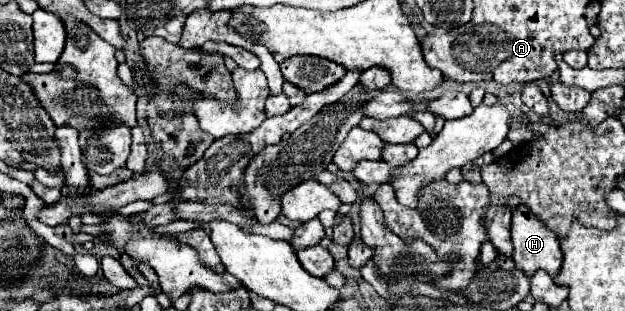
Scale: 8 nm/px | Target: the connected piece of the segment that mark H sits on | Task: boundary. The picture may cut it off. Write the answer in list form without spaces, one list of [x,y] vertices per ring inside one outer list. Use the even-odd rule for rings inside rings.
[[[520,204],[512,212],[512,260],[526,274],[542,268],[552,272],[562,264],[562,252],[556,234],[530,212],[526,204]]]

